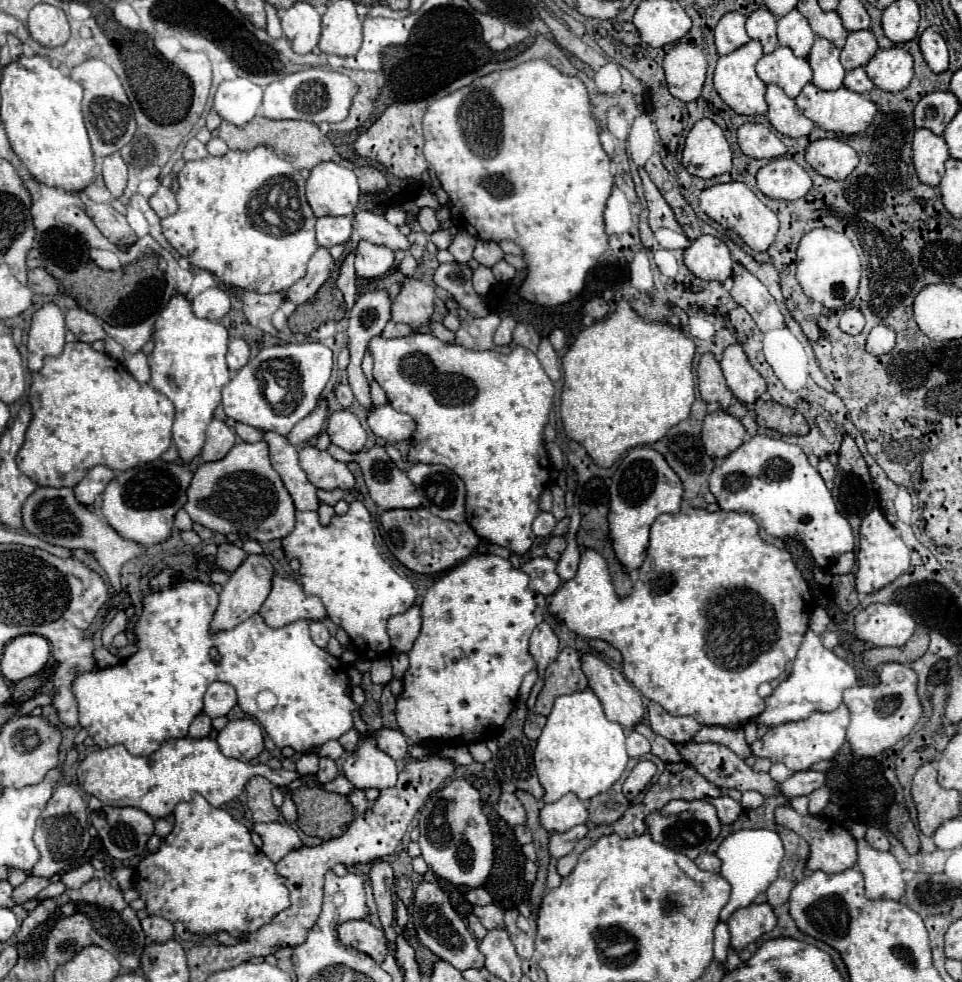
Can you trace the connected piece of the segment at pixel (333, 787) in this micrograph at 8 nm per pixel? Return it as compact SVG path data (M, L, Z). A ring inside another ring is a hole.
M338 776L336 780L332 780L332 782L328 782L328 784L322 784L322 788L326 788L328 792L342 794L342 796L348 796L348 794L354 790L354 786L352 786L344 776Z

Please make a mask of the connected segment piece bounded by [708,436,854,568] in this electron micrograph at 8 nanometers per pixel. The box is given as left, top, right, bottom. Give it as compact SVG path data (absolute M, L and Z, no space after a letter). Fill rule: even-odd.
M752 436L738 450L734 450L730 456L718 462L718 466L710 474L708 484L710 484L710 492L714 494L720 510L752 514L758 526L764 528L770 536L780 538L780 540L802 542L818 568L828 568L840 554L850 552L854 548L854 536L852 536L850 524L838 514L838 508L822 476L818 474L814 466L810 466L806 454L796 444L786 444L770 436Z

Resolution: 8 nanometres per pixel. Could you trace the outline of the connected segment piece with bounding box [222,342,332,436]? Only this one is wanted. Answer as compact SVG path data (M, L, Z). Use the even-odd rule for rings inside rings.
M304 342L304 344L280 344L270 346L258 352L256 358L252 358L242 370L234 374L234 378L224 386L222 390L222 406L228 418L236 422L250 424L258 428L260 432L278 432L288 434L296 422L300 422L304 416L308 416L316 408L316 400L320 392L324 390L328 378L332 372L332 350L318 342ZM268 360L294 360L294 372L296 372L296 390L290 392L290 400L282 400L280 404L270 404L264 396L264 380L258 376L260 364Z

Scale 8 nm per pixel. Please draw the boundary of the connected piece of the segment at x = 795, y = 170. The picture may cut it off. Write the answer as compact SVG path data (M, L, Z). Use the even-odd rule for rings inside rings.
M776 158L756 174L756 186L774 200L798 200L808 194L812 180L808 172L790 158Z

